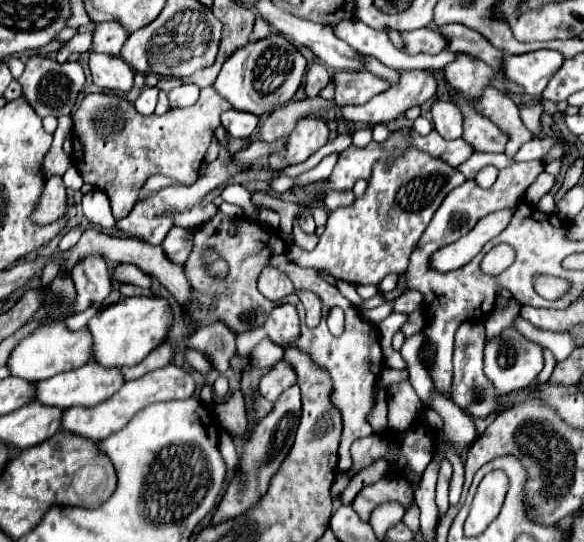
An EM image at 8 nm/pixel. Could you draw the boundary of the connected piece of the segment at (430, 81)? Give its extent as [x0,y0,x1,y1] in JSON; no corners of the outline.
[341,71,437,125]

